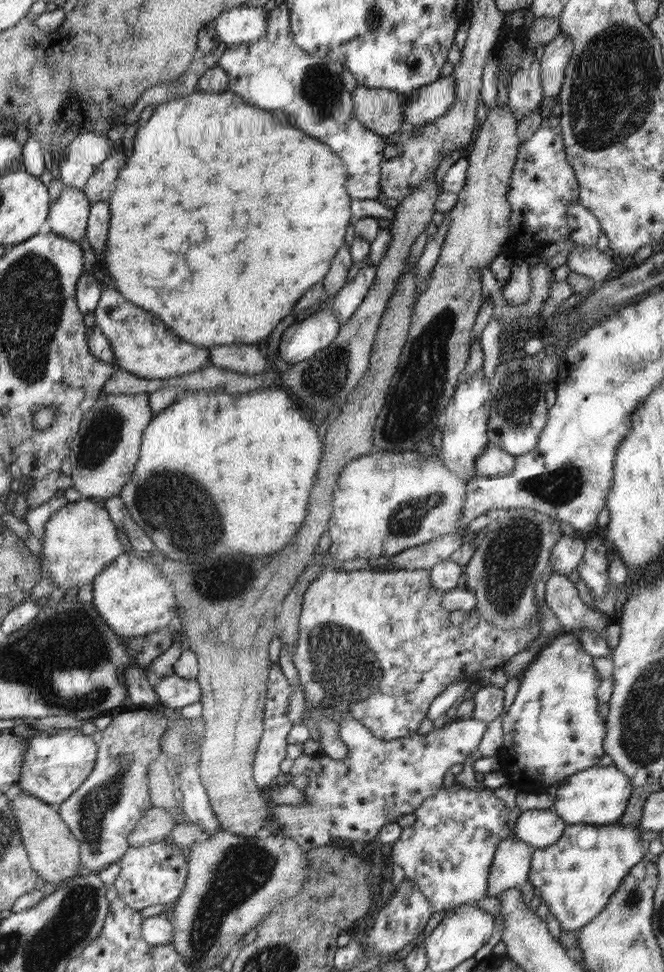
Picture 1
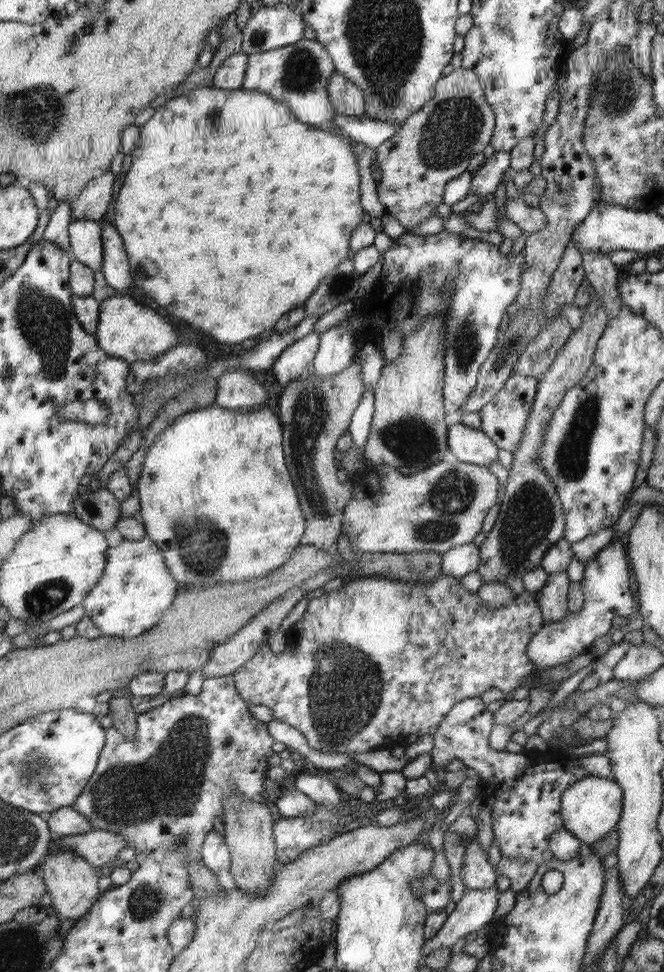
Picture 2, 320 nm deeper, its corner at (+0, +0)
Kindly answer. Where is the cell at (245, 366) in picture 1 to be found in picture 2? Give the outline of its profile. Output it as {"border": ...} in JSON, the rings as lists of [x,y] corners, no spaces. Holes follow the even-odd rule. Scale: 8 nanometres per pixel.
{"border":[[[227,370],[216,382],[215,403],[222,408],[249,412],[262,408],[268,400],[264,386],[251,371]]]}

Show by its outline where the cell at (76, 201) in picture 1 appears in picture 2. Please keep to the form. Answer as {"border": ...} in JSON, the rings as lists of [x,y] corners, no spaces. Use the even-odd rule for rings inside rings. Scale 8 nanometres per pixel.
{"border":[[[74,219],[68,227],[71,251],[76,260],[94,271],[104,263],[104,228],[99,221]]]}

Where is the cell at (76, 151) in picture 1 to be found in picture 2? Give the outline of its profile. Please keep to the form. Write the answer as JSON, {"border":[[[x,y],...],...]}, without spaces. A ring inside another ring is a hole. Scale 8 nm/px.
{"border":[[[60,200],[58,206],[51,213],[49,222],[45,228],[43,239],[52,241],[64,249],[71,257],[71,260],[76,260],[75,254],[70,248],[70,239],[68,234],[69,224],[73,221],[70,200]]]}

